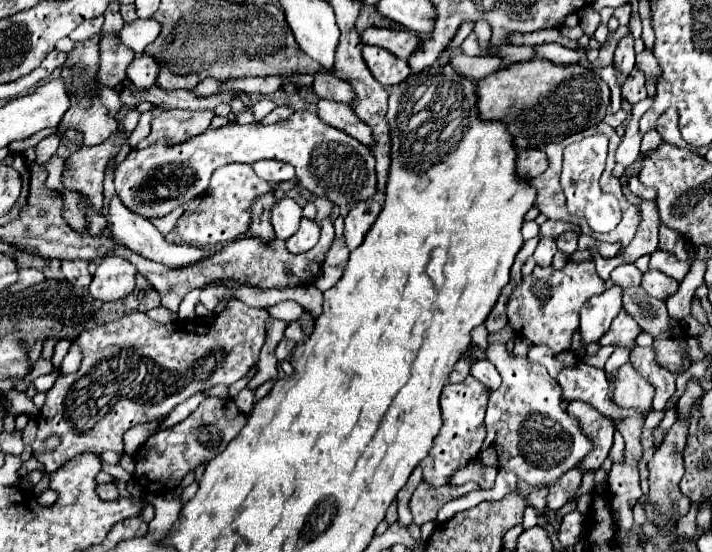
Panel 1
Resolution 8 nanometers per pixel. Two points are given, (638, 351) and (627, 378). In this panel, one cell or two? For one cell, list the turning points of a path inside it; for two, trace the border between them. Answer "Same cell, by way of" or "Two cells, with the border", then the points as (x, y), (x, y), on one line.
Two cells, with the border (630, 362), (633, 368), (637, 370), (638, 375), (641, 375), (650, 384), (651, 390), (654, 393), (654, 402), (652, 403), (654, 409)

